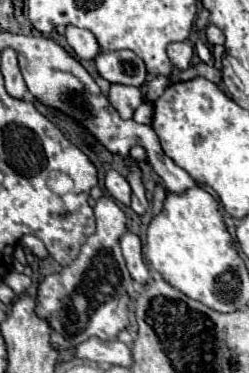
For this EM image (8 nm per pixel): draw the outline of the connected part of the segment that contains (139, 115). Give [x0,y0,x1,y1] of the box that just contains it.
[134,102,152,126]

